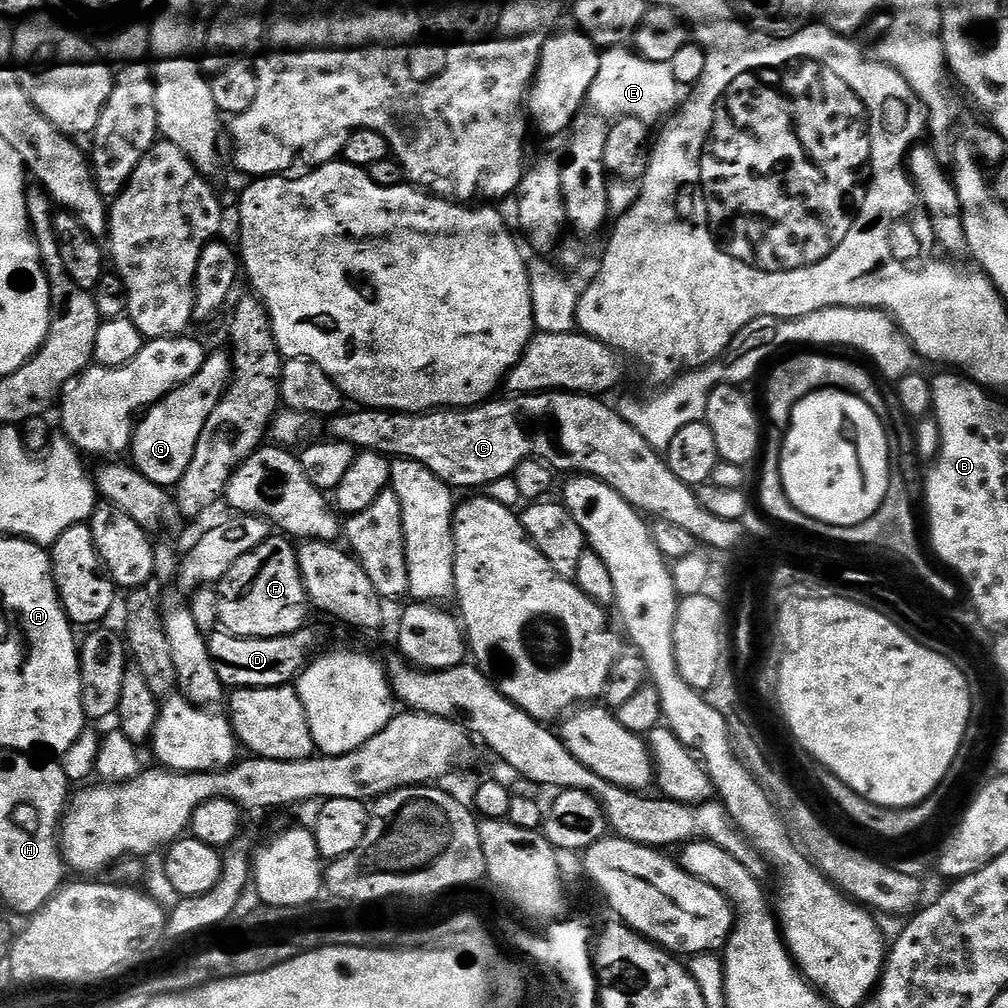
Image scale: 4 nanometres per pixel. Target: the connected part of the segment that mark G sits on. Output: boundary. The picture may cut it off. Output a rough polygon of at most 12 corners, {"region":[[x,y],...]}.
{"region":[[233,357],[202,370],[147,409],[131,463],[175,489],[232,383]]}

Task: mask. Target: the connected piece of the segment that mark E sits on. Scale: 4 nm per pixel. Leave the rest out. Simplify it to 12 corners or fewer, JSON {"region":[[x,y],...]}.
{"region":[[605,48],[587,107],[663,125],[686,99],[671,64]]}

